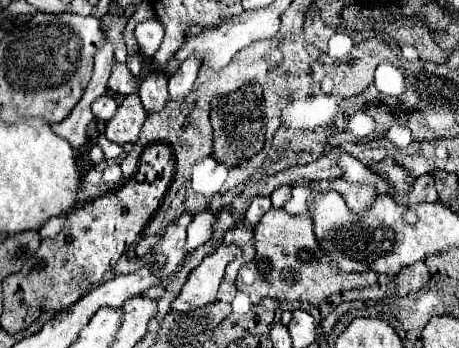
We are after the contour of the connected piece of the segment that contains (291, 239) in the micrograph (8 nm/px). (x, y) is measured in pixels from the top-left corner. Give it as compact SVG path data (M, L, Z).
M268 210L254 232L256 240L256 256L252 262L244 264L238 270L236 286L240 292L248 294L252 304L258 304L264 298L272 298L278 302L306 302L310 306L320 306L328 296L340 294L344 290L366 288L376 284L378 276L370 272L334 272L328 268L326 256L322 256L322 248L312 232L310 218L304 216L288 216L282 210Z

